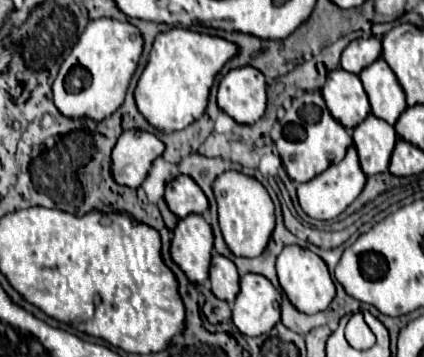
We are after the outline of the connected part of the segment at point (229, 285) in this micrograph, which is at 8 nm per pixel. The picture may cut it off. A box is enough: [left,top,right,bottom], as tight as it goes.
[209,253,239,303]

